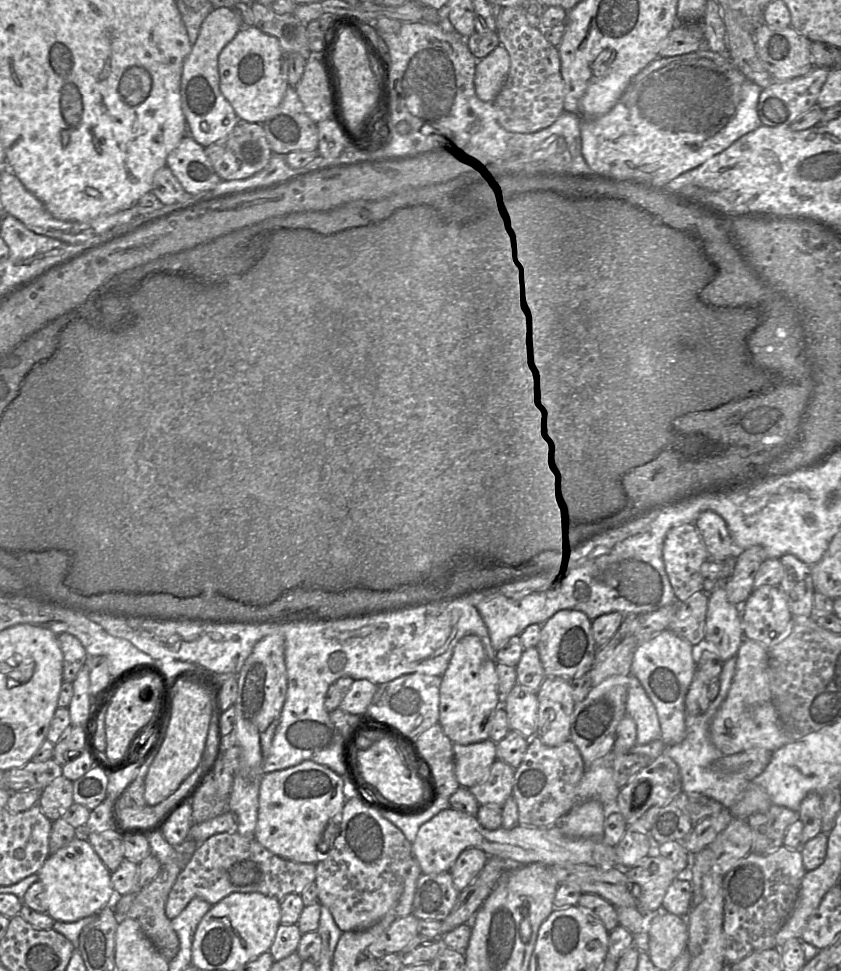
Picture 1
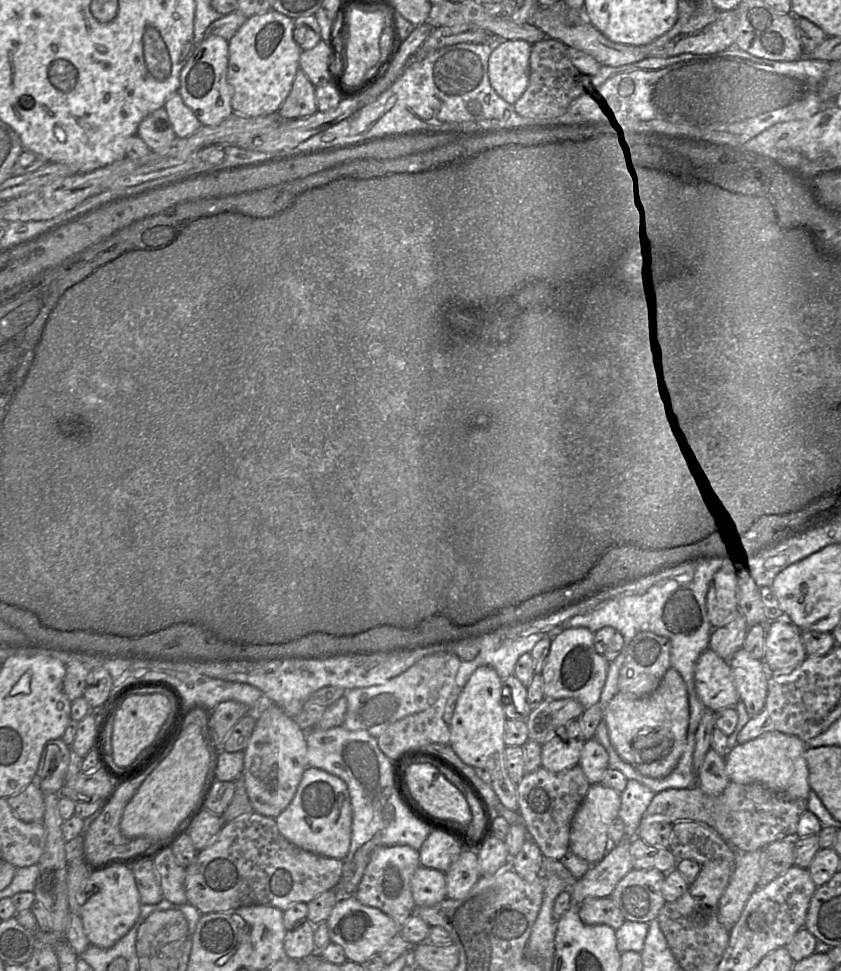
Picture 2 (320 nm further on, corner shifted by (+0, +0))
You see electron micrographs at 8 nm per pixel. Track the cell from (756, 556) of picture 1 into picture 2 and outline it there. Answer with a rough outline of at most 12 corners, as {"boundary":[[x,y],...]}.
{"boundary":[[736,612],[713,628],[709,648],[729,661],[743,648],[747,630]]}

